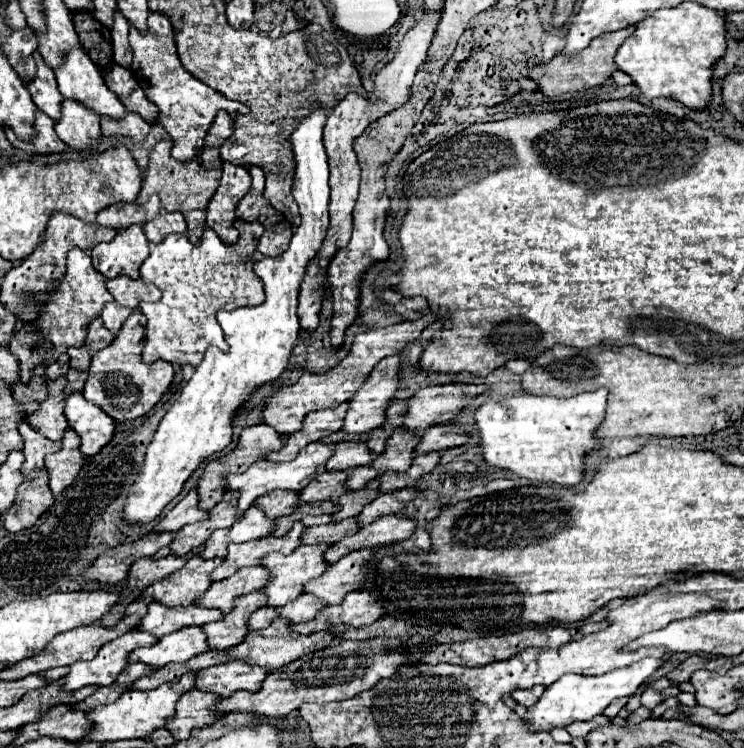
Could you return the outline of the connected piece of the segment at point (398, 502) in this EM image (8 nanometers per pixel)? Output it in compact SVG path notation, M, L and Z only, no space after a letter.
M403 488L403 490L395 490L389 494L379 494L373 502L369 502L363 512L357 516L359 526L363 524L371 524L381 516L387 514L397 514L399 510L403 510L411 500L415 500L417 490L415 488Z

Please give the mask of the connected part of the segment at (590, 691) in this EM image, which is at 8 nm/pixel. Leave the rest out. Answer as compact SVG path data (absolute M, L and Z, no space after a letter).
M643 658L631 666L625 666L609 674L601 674L601 676L565 674L557 682L545 688L539 702L527 708L527 714L523 720L529 726L529 732L551 732L555 728L567 728L575 720L591 720L593 716L601 714L615 698L633 696L639 690L639 686L643 686L661 664L663 660Z

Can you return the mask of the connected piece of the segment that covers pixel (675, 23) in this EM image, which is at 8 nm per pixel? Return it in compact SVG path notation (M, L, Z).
M683 2L641 20L637 30L619 48L615 64L633 78L647 98L673 98L687 108L705 110L713 94L713 66L725 54L725 48L723 16L697 2Z

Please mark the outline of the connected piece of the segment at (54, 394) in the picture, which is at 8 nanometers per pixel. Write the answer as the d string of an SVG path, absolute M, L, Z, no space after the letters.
M57 378L57 380L47 380L47 388L49 388L49 396L45 402L41 402L39 412L27 416L27 422L43 436L47 436L49 440L61 442L67 426L65 420L65 402L63 402L63 388L65 388L67 380L65 378Z

